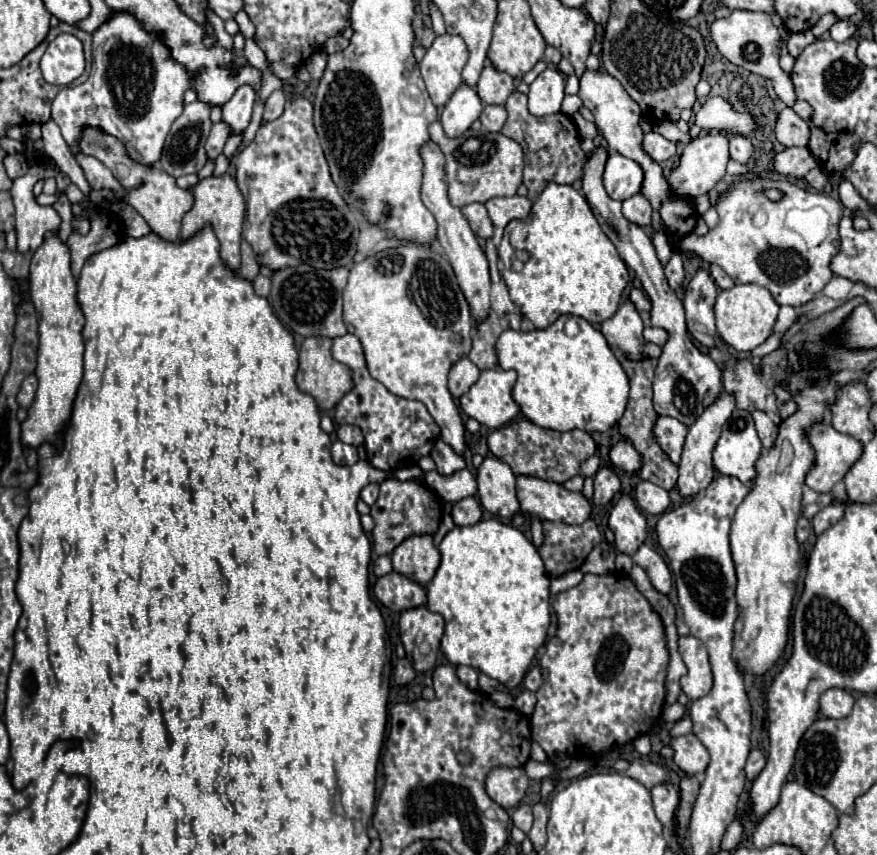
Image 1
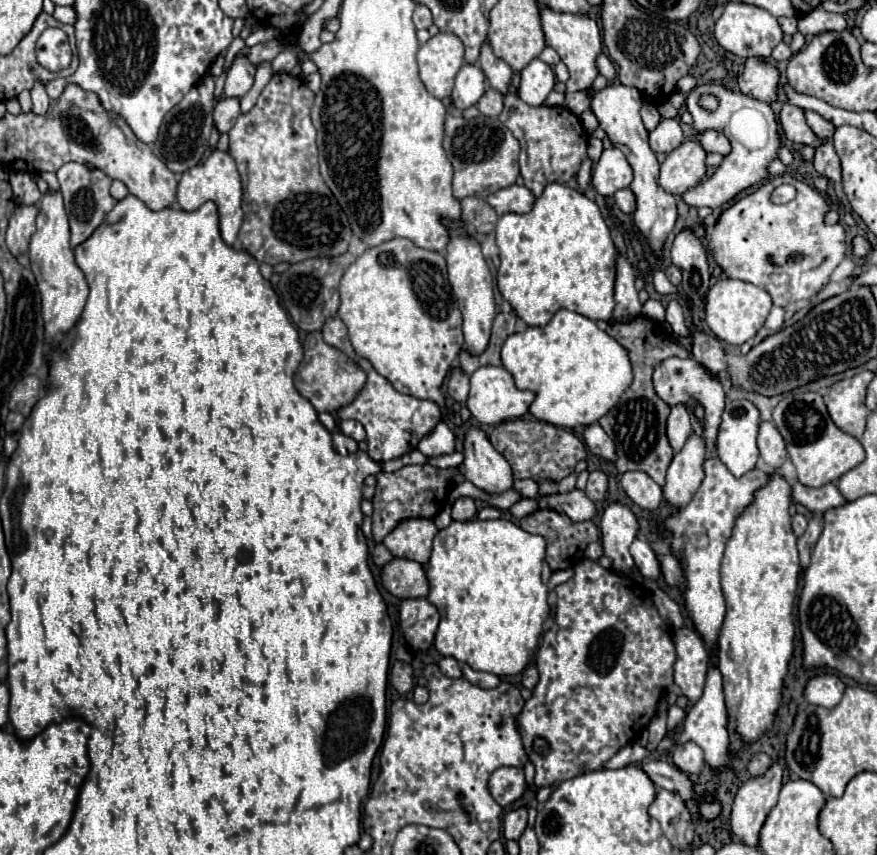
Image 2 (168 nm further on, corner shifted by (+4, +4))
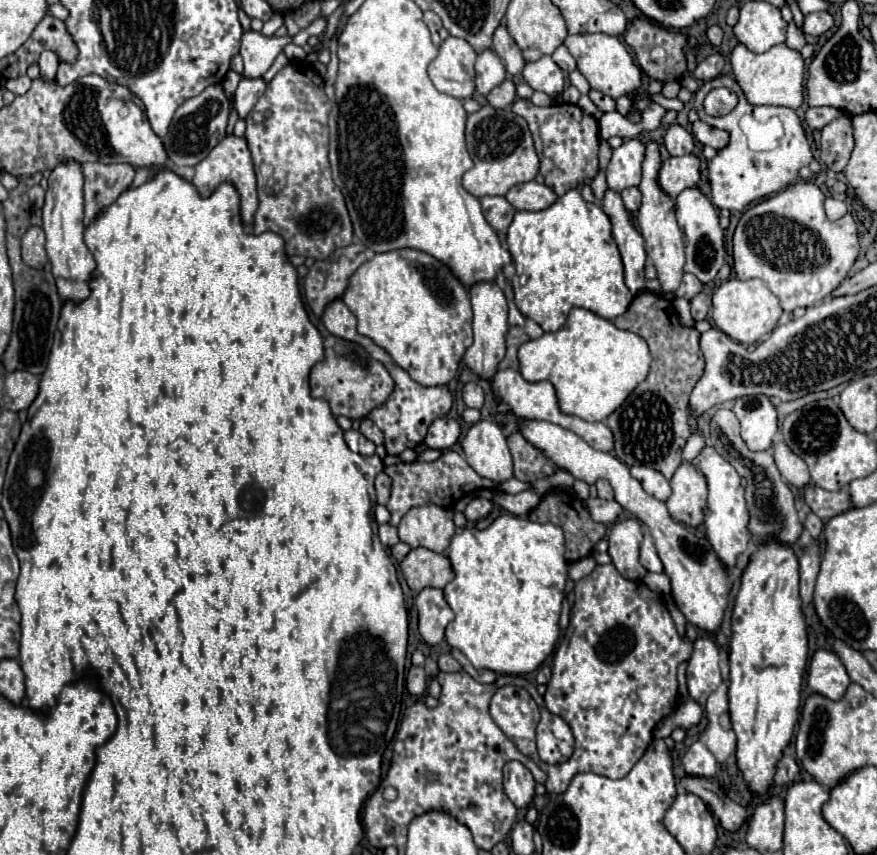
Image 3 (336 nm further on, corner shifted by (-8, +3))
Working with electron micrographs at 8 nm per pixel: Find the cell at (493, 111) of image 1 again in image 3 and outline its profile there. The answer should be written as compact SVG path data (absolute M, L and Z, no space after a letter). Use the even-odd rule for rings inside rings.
M506 78L502 84L498 84L496 88L492 88L492 92L488 92L488 104L494 108L506 108L516 100L516 86L510 78Z

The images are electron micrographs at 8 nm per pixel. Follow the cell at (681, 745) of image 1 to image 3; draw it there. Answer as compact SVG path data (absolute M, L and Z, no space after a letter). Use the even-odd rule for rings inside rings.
M694 742L690 746L690 750L682 758L682 764L688 776L700 776L700 778L714 778L718 768L714 754L702 742Z

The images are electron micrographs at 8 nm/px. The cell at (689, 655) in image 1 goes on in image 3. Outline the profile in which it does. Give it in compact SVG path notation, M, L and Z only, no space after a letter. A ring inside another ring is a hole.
M702 636L694 642L694 652L690 656L688 664L688 694L692 700L698 704L706 704L706 698L720 686L722 676L720 676L720 656L718 656L718 646L710 636Z

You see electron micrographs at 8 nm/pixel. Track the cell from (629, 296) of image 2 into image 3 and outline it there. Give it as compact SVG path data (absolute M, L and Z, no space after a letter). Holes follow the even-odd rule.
M606 190L602 210L608 214L608 218L612 222L612 236L618 244L618 250L620 250L622 262L624 262L626 286L636 296L638 292L644 290L644 282L646 282L646 278L644 278L644 260L646 260L644 238L632 226L630 214L624 208L618 192Z

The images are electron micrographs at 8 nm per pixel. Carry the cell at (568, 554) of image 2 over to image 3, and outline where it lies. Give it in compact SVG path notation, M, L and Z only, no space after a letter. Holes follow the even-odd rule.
M554 488L554 490L546 492L542 496L540 504L528 514L528 518L532 522L552 522L552 524L556 524L556 526L560 526L564 530L564 536L566 536L566 560L568 562L576 562L576 560L588 556L590 550L594 548L594 544L598 540L602 540L604 534L606 534L606 526L592 520L588 508L584 506L584 500L580 500L576 492L566 490L566 488L562 488L562 490Z

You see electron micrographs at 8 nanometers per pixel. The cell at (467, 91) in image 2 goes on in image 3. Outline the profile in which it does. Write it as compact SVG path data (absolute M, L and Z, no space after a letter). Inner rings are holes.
M492 48L484 50L478 56L478 60L476 60L476 92L478 94L488 94L506 76L508 76L506 68L504 68L500 56L496 56L496 52L492 52Z

